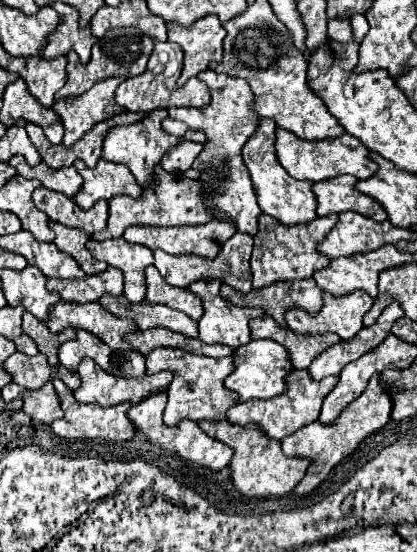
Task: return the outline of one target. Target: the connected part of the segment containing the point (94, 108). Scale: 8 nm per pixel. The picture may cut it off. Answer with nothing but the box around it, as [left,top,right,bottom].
[52,78,124,146]

